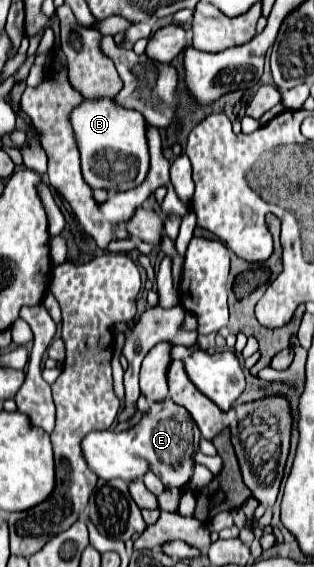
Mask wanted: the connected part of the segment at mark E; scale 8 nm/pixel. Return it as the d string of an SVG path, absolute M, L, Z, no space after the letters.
M166 399L164 403L154 403L152 409L142 417L142 421L122 433L116 431L92 431L88 433L80 447L86 465L100 477L100 479L114 479L120 477L126 483L138 477L144 477L148 469L152 469L164 483L166 489L172 487L184 487L190 481L192 467L194 467L194 455L198 451L198 437L196 423L192 423L192 417L184 407L176 407L172 399Z

